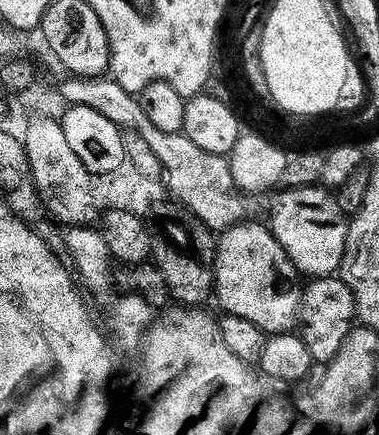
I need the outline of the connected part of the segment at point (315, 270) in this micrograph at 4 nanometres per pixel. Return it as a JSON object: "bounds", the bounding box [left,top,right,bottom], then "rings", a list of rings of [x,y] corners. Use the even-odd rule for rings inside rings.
{"bounds":[269,186,349,278],"rings":[[[323,186],[288,188],[280,193],[271,208],[269,227],[295,269],[307,278],[338,273],[349,220],[336,197]]]}

